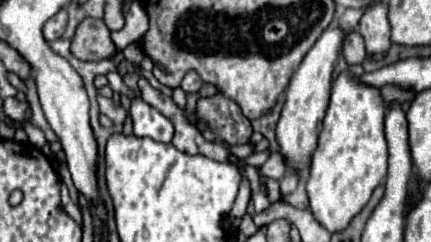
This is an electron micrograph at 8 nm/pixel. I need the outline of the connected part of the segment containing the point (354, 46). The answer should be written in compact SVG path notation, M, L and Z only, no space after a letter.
M349 32L343 42L343 54L347 64L361 64L365 58L365 40L359 32Z

